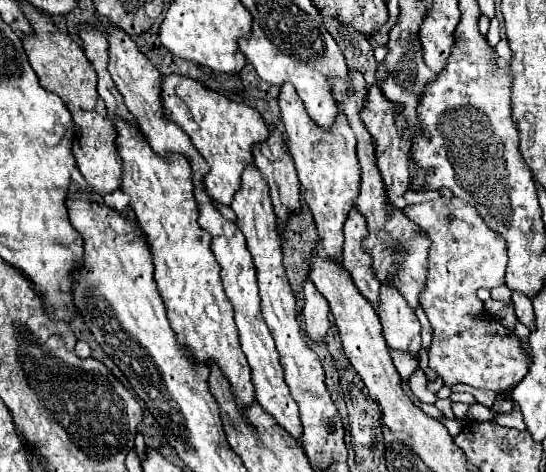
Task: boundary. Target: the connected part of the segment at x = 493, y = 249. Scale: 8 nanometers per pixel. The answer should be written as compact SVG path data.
M455 196L405 206L403 212L431 238L427 282L419 298L433 328L429 366L445 380L445 386L463 382L499 394L513 390L521 382L521 374L527 374L529 356L517 334L507 330L495 316L487 314L483 302L477 298L479 288L505 283L505 240L481 220L471 204Z

